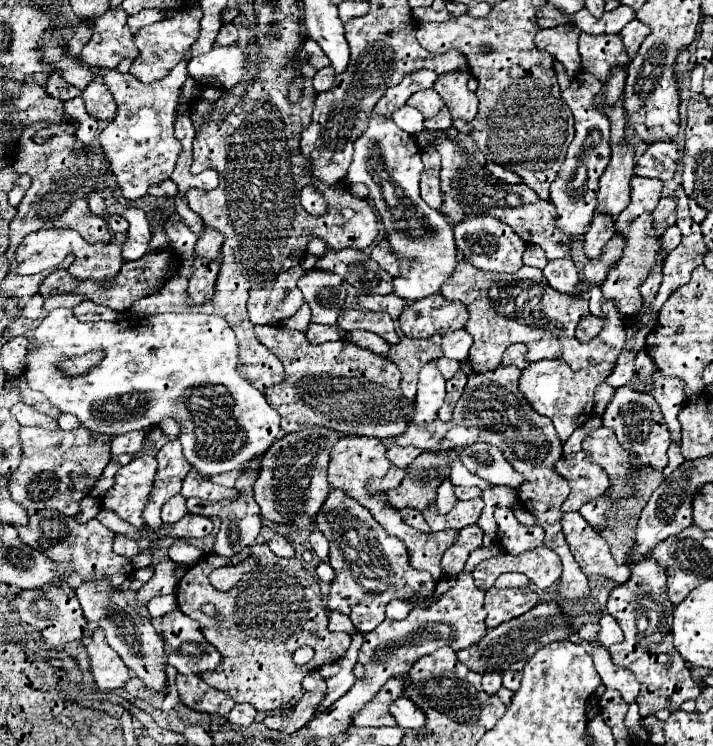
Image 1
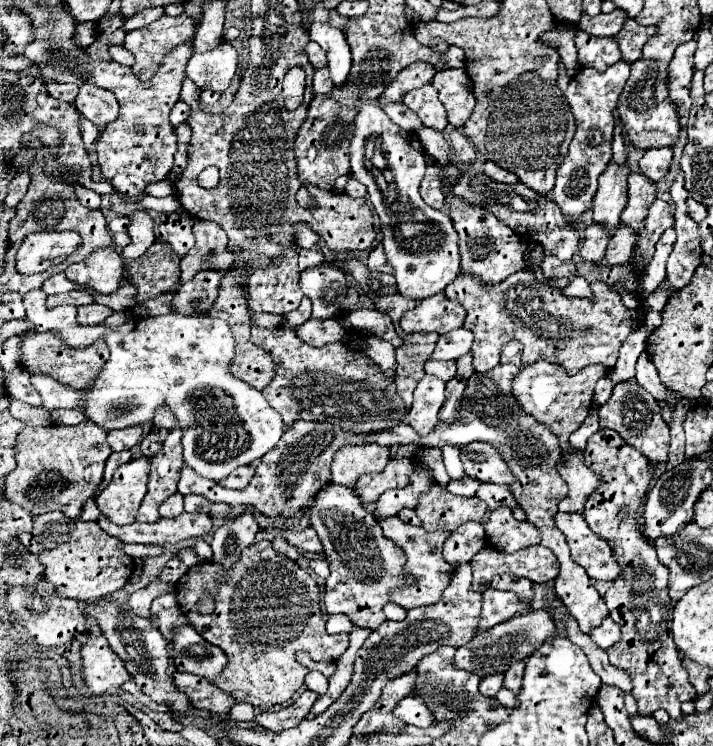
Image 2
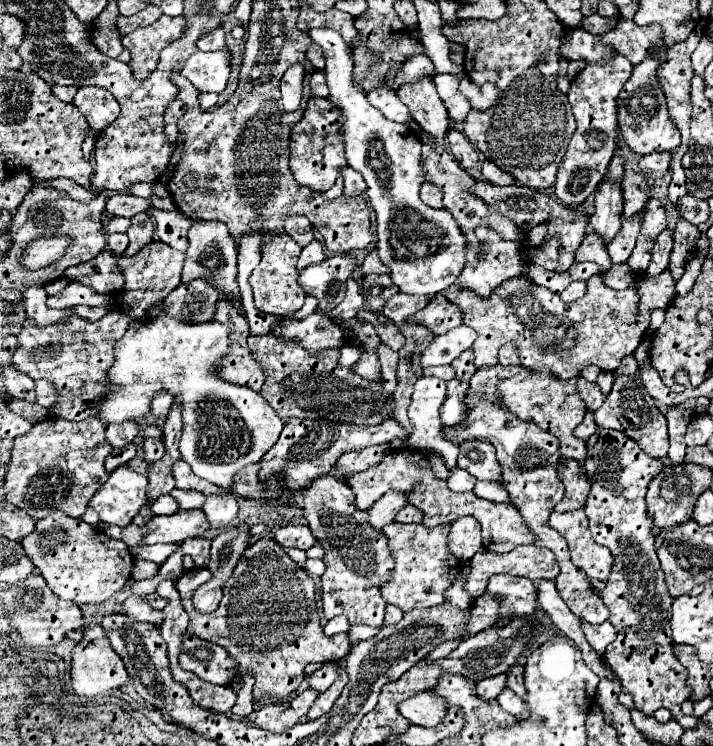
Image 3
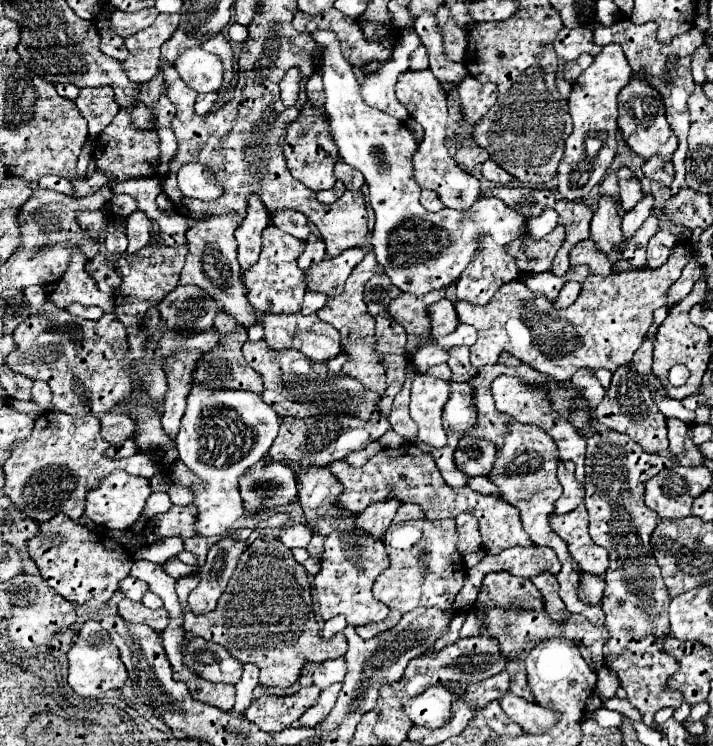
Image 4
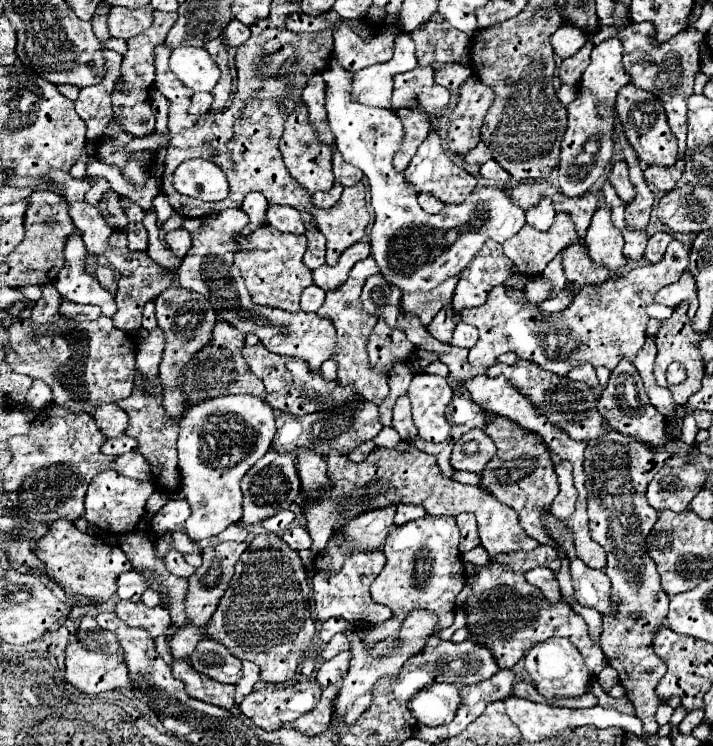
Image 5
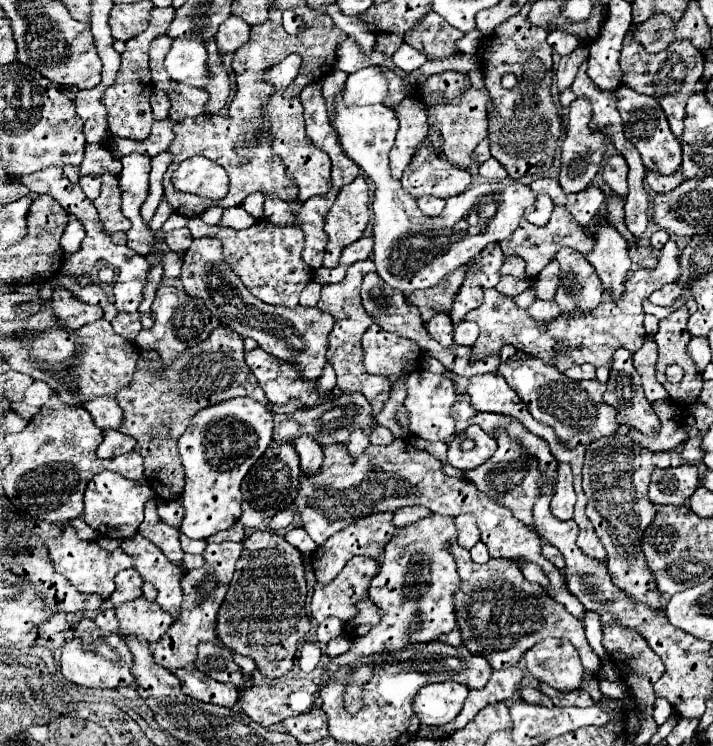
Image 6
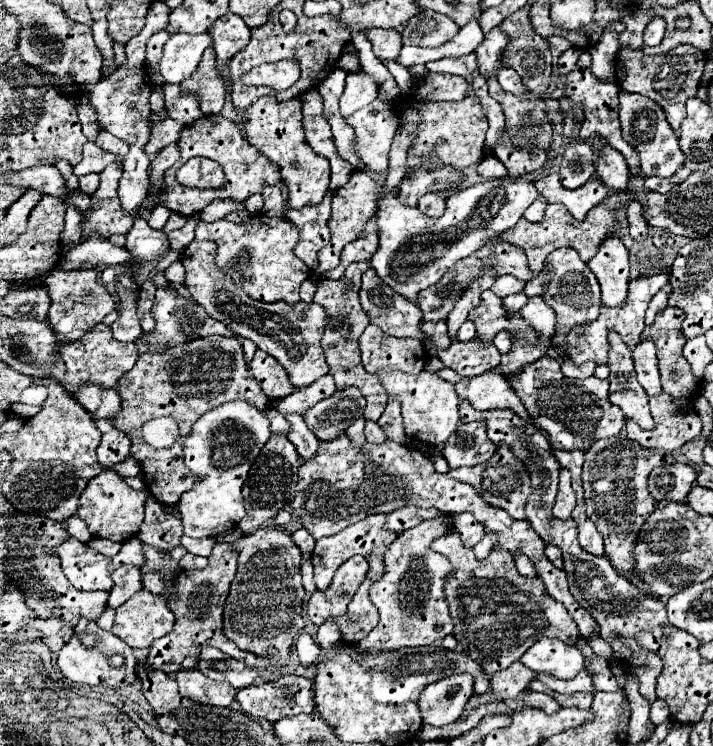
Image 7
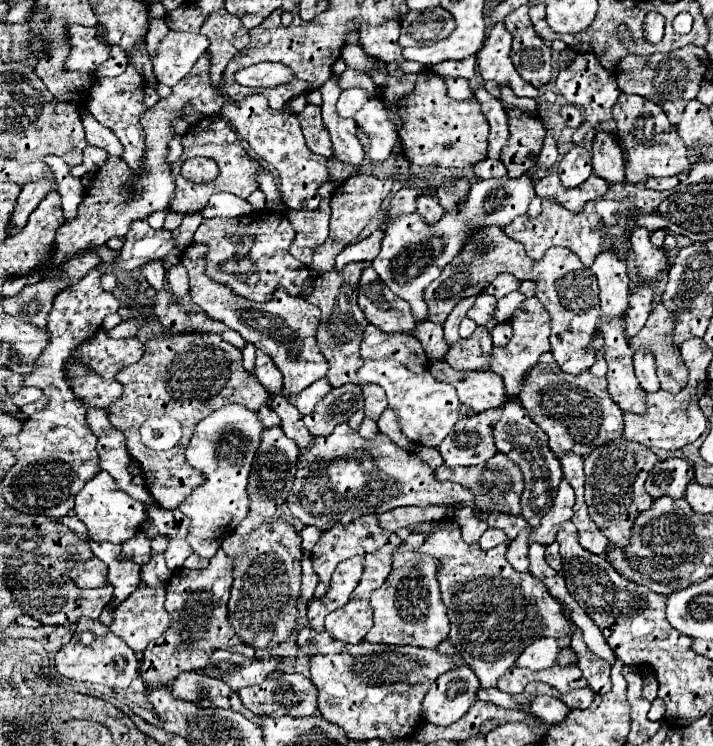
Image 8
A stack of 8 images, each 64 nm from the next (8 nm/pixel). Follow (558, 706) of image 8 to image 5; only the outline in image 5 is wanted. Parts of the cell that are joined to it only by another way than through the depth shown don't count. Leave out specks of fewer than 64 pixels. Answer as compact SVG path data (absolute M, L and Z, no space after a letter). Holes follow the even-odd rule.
M526 680L514 682L512 694L518 696L518 698L526 698L526 700L530 700L530 702L546 702L546 700L536 692L536 688L534 688L530 682L526 682Z

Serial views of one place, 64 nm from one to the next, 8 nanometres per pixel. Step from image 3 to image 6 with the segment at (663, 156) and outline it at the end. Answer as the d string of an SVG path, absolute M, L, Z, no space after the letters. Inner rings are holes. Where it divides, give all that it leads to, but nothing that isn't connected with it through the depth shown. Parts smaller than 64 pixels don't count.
M648 170L646 172L646 184L654 190L654 192L670 192L674 190L678 184L684 182L684 176L682 176L682 170L676 170L674 174L670 176L664 176L660 172L654 172L654 170Z

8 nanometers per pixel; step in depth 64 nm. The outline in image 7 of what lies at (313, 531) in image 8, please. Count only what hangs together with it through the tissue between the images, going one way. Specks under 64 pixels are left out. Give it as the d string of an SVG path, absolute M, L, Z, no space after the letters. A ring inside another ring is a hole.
M300 528L300 530L296 530L296 532L292 532L292 540L294 540L294 544L302 550L302 554L308 558L310 554L312 554L312 548L314 548L314 538L304 530L304 528Z

